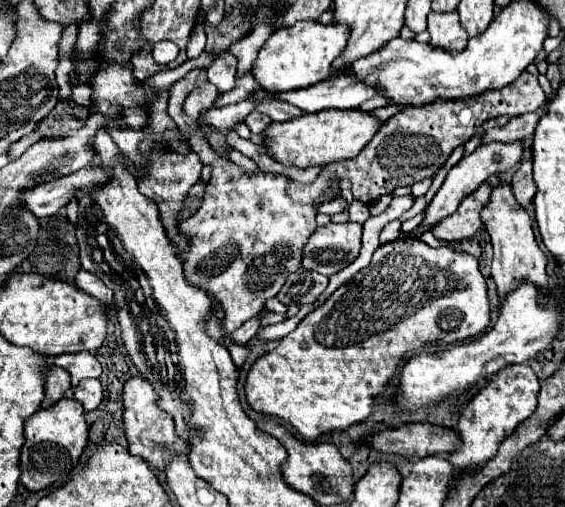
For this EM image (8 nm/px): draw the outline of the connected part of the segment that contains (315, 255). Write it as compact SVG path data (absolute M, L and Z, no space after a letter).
M328 223L318 227L306 243L302 267L322 275L334 275L350 265L360 253L362 223Z

